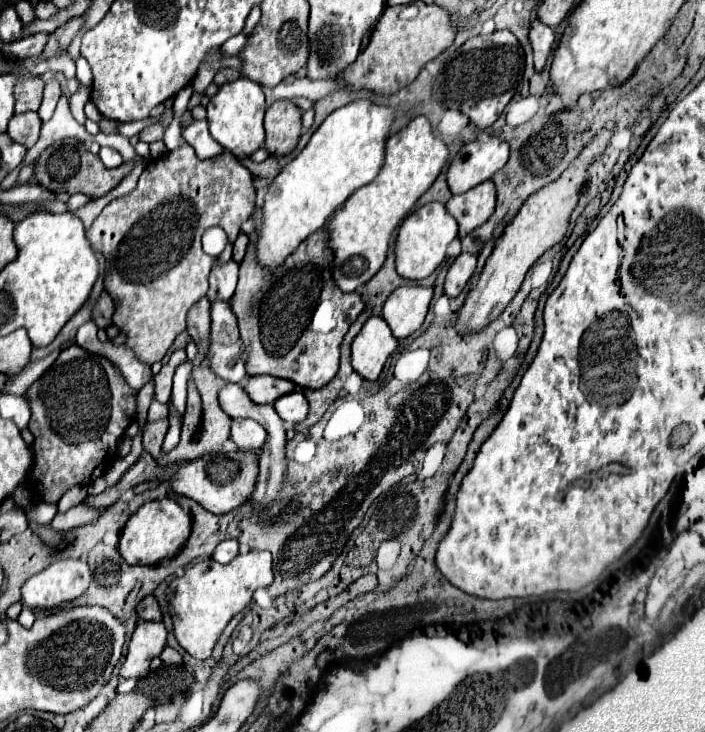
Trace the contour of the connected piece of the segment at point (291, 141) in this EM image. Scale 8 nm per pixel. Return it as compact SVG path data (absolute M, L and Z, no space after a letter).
M276 101L268 107L264 117L266 151L270 157L284 157L292 153L300 139L302 111L292 101Z

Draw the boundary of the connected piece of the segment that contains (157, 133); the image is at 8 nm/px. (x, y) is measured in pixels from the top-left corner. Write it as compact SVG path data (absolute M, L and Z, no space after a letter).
M152 123L152 125L148 125L148 127L144 127L142 131L140 131L140 141L146 141L146 143L152 143L154 139L162 139L164 137L164 129L158 125L158 123Z

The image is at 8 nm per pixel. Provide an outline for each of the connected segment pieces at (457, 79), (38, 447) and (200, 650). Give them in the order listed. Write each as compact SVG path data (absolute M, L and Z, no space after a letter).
M510 31L476 35L456 49L456 57L446 63L442 81L442 105L462 111L478 129L490 127L504 111L524 73L524 51Z
M78 345L62 349L54 365L36 379L24 393L28 399L32 417L28 429L34 435L32 453L34 465L28 475L28 485L34 489L34 483L42 489L46 503L58 503L58 499L76 485L86 485L92 479L106 473L110 463L116 459L116 449L120 437L124 437L126 427L136 419L136 391L124 381L116 365L96 353L88 353Z
M268 551L242 553L234 557L230 565L220 565L214 559L208 559L186 567L186 573L172 581L174 595L170 601L172 609L168 609L176 641L192 657L208 659L228 621L252 601L252 595L258 587L268 587L272 579L272 555Z

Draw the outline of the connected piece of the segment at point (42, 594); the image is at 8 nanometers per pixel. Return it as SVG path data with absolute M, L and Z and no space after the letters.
M60 559L22 585L22 603L30 609L58 607L84 595L92 575L82 559Z

